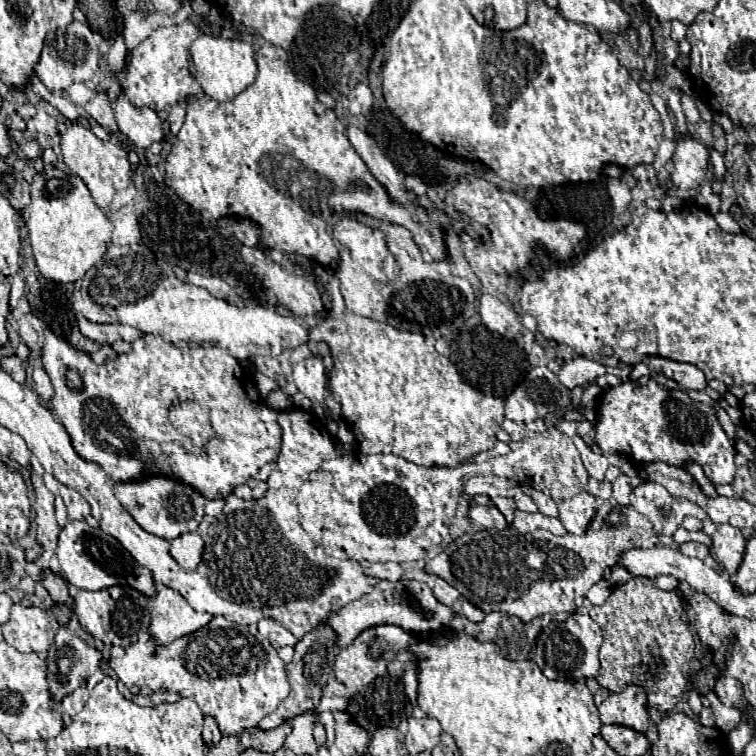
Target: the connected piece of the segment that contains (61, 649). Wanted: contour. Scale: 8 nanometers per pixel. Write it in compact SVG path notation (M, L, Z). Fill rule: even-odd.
M61 626L55 634L55 642L53 648L49 648L47 652L47 680L49 680L49 690L53 700L61 700L63 696L71 694L73 690L77 690L79 686L85 686L83 680L87 680L89 676L93 676L93 672L99 668L99 664L103 660L109 658L109 648L93 648L89 646L85 640L73 636L65 626Z

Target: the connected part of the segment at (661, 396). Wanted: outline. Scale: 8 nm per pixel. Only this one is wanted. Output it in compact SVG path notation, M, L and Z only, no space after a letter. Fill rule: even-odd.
M621 382L619 386L613 386L603 396L603 406L599 406L595 442L603 456L623 454L635 462L667 462L671 466L683 466L693 460L703 466L705 476L713 484L731 484L735 476L735 448L715 414L711 414L707 406L693 402L687 394L683 410L657 384L639 386L635 382Z

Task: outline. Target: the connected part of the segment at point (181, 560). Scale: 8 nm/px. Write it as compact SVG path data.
M187 532L181 534L179 538L171 540L171 556L175 558L175 562L181 568L193 570L197 568L197 564L201 562L201 554L203 554L203 540L197 532Z

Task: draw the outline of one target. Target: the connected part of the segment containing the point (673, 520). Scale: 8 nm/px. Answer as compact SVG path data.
M643 482L633 488L631 506L649 518L657 534L665 536L673 536L685 516L697 516L699 520L705 518L705 512L699 506L685 498L673 498L663 486L655 482Z

